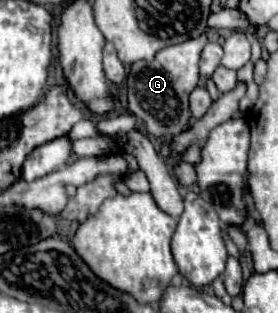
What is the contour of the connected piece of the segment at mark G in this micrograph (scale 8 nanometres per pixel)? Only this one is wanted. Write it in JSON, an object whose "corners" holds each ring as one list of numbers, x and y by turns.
{"corners":[[203,33,197,39,189,39,185,43,161,49,153,61,133,63,131,73,127,77,129,111,135,117,143,119,147,133,151,137,167,141,191,127,189,93,197,87,199,81,199,57,205,43,207,43,207,35]]}

